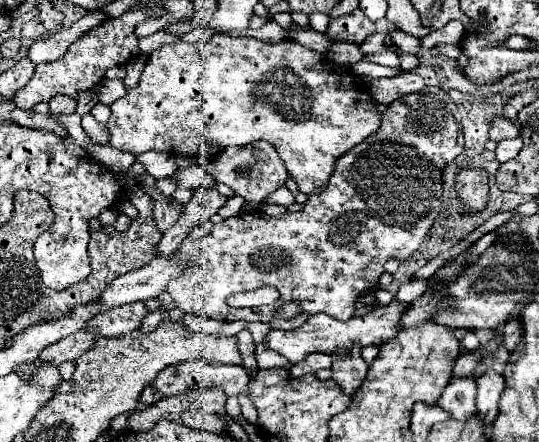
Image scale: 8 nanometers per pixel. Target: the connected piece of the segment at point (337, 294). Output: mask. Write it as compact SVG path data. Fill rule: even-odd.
M440 87L408 93L400 97L398 103L388 105L388 109L382 113L382 125L374 135L366 137L358 147L338 157L330 183L322 191L308 195L304 209L286 211L280 216L268 216L260 211L258 213L262 215L254 217L258 219L252 219L254 214L244 211L230 217L230 223L206 221L194 227L194 233L186 235L174 253L178 261L186 263L186 267L166 285L166 293L174 299L176 307L186 313L212 317L218 321L266 321L274 329L284 331L300 327L314 313L336 315L336 319L352 319L356 299L378 287L380 275L384 273L384 263L392 257L408 259L422 245L442 209L442 171L462 151L464 135L460 111L450 95ZM264 285L278 289L280 297L274 301L274 305L236 309L226 303L230 295L254 291ZM284 301L300 301L302 315L296 319L276 317L276 309Z

